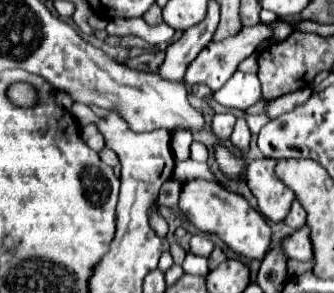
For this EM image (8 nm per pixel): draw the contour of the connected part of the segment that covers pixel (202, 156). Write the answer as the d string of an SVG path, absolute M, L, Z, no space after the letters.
M194 141L190 146L190 158L198 162L207 162L209 157L209 152L207 147L200 143Z

